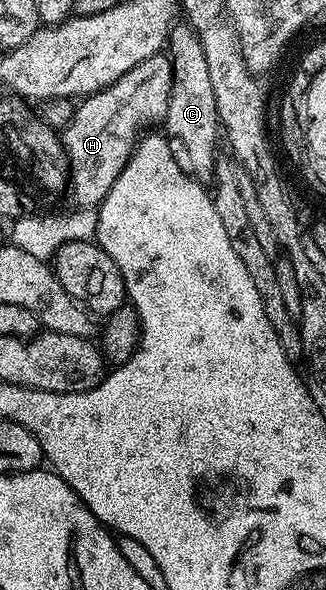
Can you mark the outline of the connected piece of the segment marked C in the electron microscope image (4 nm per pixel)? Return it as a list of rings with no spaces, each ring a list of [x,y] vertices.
[[[188,22],[174,23],[169,31],[167,56],[173,69],[173,85],[167,102],[167,114],[163,121],[163,128],[166,128],[164,131],[172,137],[180,151],[181,148],[185,151],[183,160],[189,175],[202,182],[212,181],[215,161],[219,156],[217,153],[219,121],[215,106],[215,90],[211,74],[207,74],[207,58],[203,58],[203,46]]]

